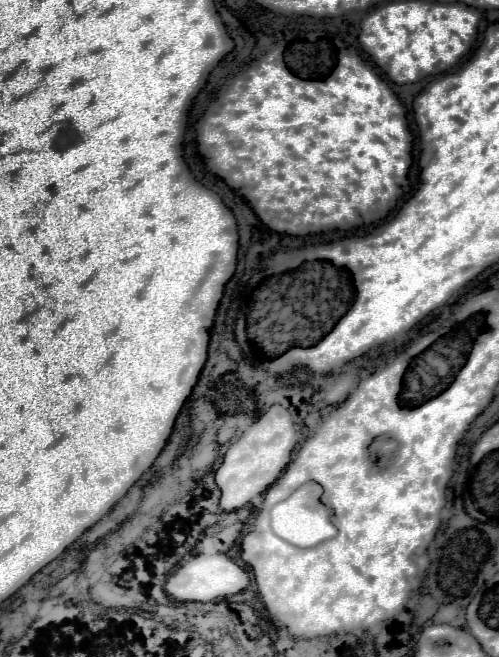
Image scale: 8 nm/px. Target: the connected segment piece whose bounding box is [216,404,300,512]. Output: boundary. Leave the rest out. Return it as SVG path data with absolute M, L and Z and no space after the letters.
M274 404L270 406L226 452L222 466L216 472L216 484L222 490L222 498L220 498L220 508L226 512L238 510L242 506L246 506L252 498L260 496L264 490L268 490L276 478L280 476L280 472L286 468L286 464L290 462L290 454L294 450L294 446L300 440L300 430L296 428L290 412L280 406Z

